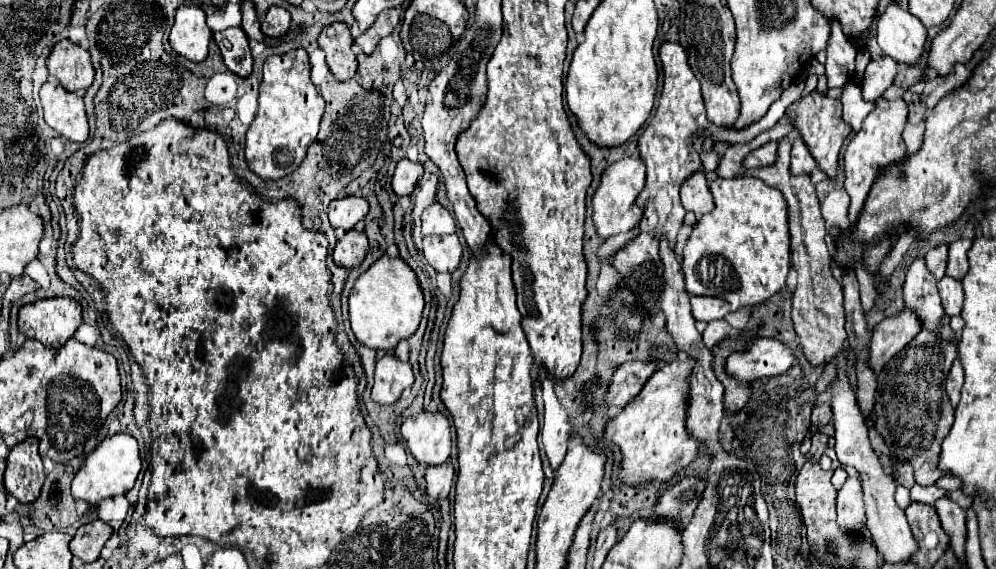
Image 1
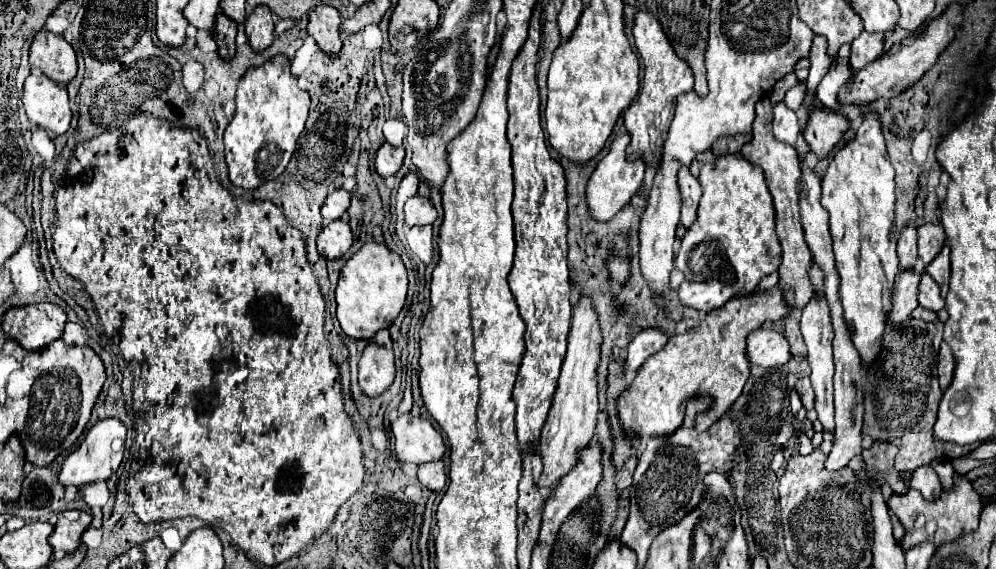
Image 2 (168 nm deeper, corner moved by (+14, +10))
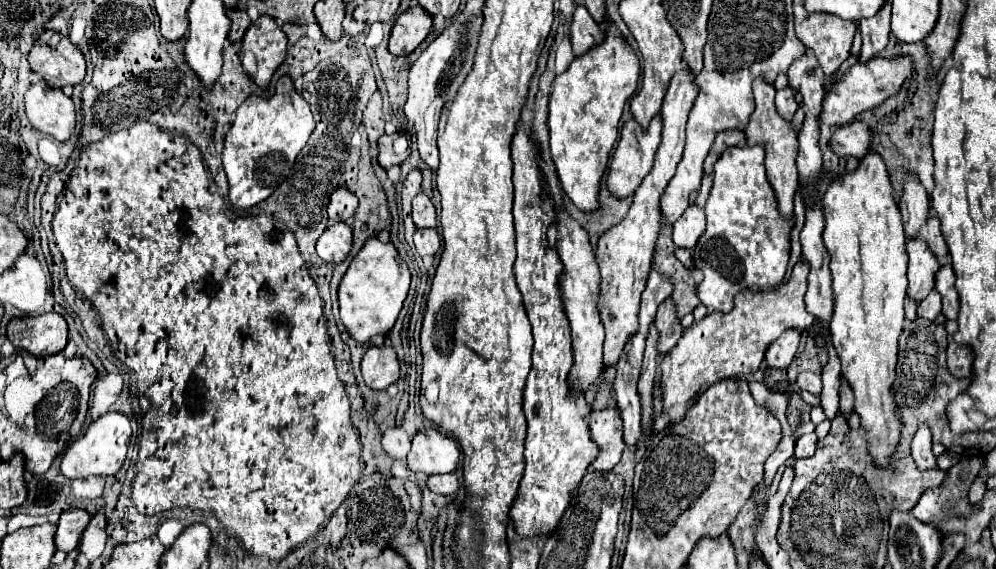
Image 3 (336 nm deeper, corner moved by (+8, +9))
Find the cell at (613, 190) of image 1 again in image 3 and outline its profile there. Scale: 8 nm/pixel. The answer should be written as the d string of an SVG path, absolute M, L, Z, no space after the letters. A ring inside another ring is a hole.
M661 117L653 119L651 121L651 127L649 129L641 129L641 141L637 139L637 123L631 119L623 125L621 129L621 137L619 137L619 143L615 147L615 153L611 157L611 163L609 163L609 171L607 171L607 189L611 191L613 197L629 197L633 195L633 191L641 185L643 177L651 171L653 167L653 159L655 159L655 151L661 143Z

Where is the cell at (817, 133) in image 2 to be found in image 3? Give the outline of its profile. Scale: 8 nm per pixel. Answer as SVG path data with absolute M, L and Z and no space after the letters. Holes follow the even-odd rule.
M851 121L849 125L839 125L829 139L829 149L839 157L863 157L871 147L871 135L865 123Z

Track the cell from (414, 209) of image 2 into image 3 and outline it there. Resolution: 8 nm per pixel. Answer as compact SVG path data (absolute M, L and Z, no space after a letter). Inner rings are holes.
M419 193L413 199L413 211L411 211L413 223L419 229L425 227L437 227L437 213L435 213L435 205L431 203L431 199L425 193Z

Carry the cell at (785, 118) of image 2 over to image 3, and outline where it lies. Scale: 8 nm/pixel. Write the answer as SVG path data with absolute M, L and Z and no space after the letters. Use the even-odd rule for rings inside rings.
M787 87L787 89L781 89L777 91L777 97L775 97L775 105L777 105L777 111L779 115L785 119L785 121L793 121L795 113L797 113L797 101L795 101L795 95L793 91Z

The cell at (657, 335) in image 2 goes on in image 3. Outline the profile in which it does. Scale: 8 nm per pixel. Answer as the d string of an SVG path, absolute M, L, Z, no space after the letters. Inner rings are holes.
M665 299L659 309L657 309L657 317L655 317L655 327L659 333L659 343L657 343L657 351L659 355L665 355L667 351L671 351L675 347L675 343L679 341L683 329L679 319L675 317L675 305L671 299Z

